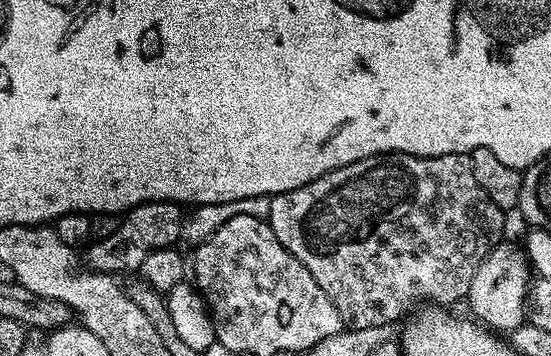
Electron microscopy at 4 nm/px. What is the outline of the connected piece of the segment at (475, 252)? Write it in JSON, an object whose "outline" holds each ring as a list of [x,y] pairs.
{"outline":[[[385,152],[382,156],[362,158],[353,164],[347,164],[341,168],[330,170],[326,174],[316,176],[306,186],[298,186],[289,192],[279,192],[271,197],[270,210],[266,217],[268,225],[274,230],[278,242],[314,274],[314,282],[326,290],[326,298],[334,302],[338,314],[344,319],[349,328],[383,328],[395,325],[399,316],[407,317],[408,303],[415,296],[429,296],[432,300],[441,300],[441,305],[452,306],[455,300],[463,301],[468,295],[468,287],[478,270],[478,266],[492,251],[494,245],[501,239],[500,231],[504,228],[505,209],[494,206],[486,194],[486,190],[478,184],[478,178],[474,178],[474,166],[471,155],[455,152],[454,154],[442,154],[441,156],[411,156],[405,152]]]}

